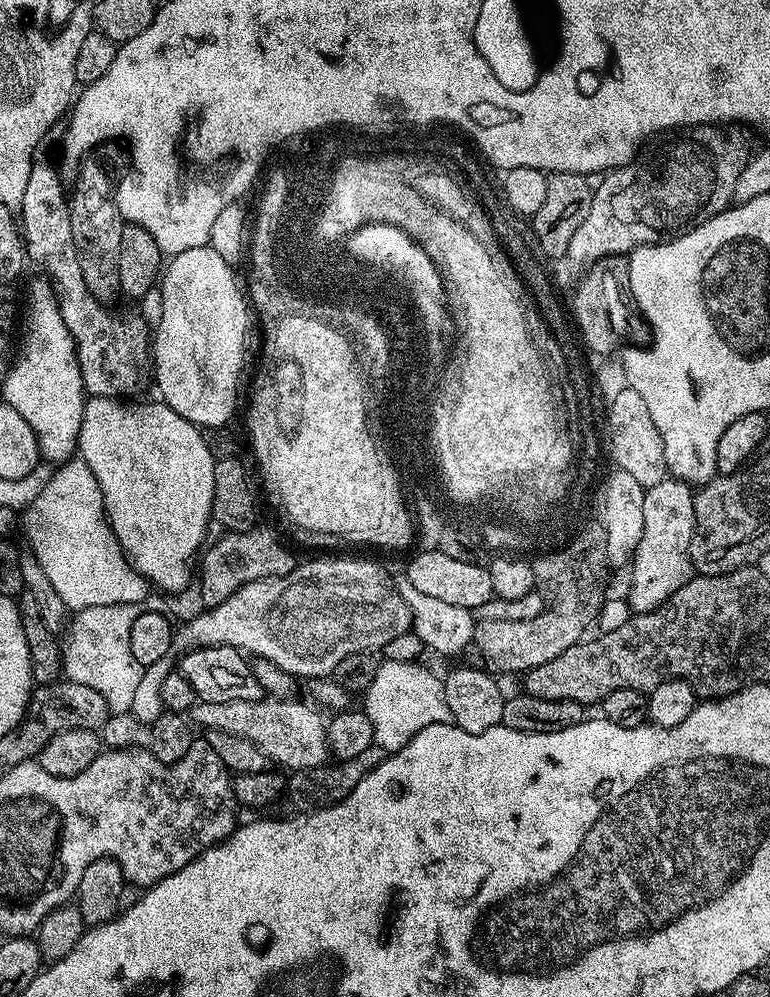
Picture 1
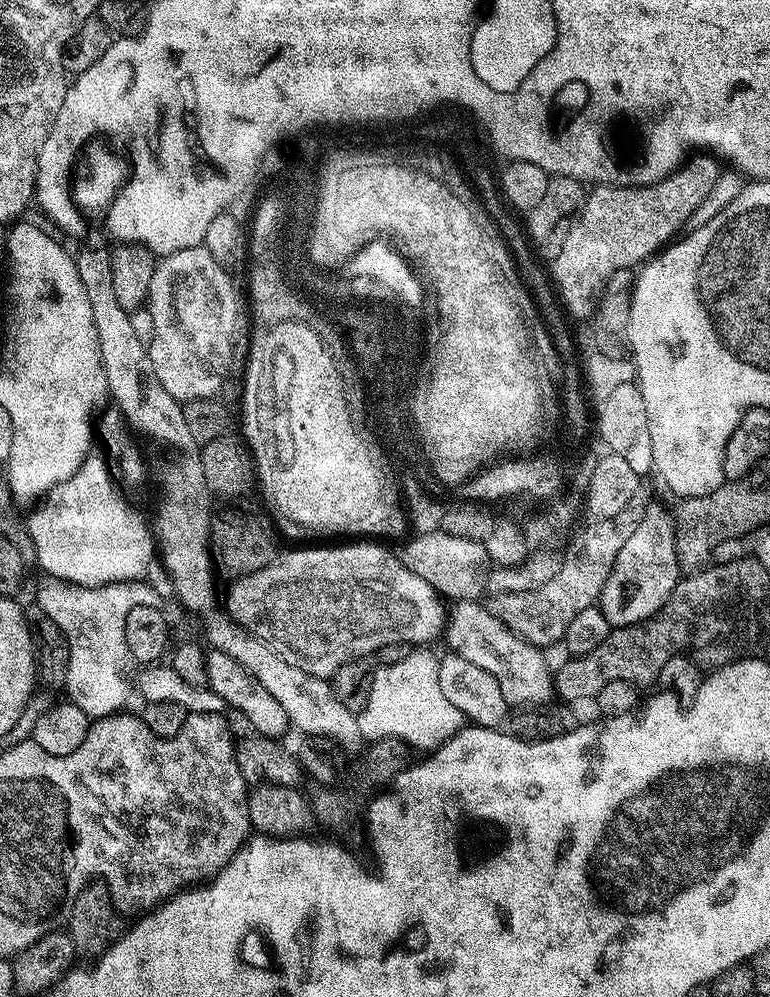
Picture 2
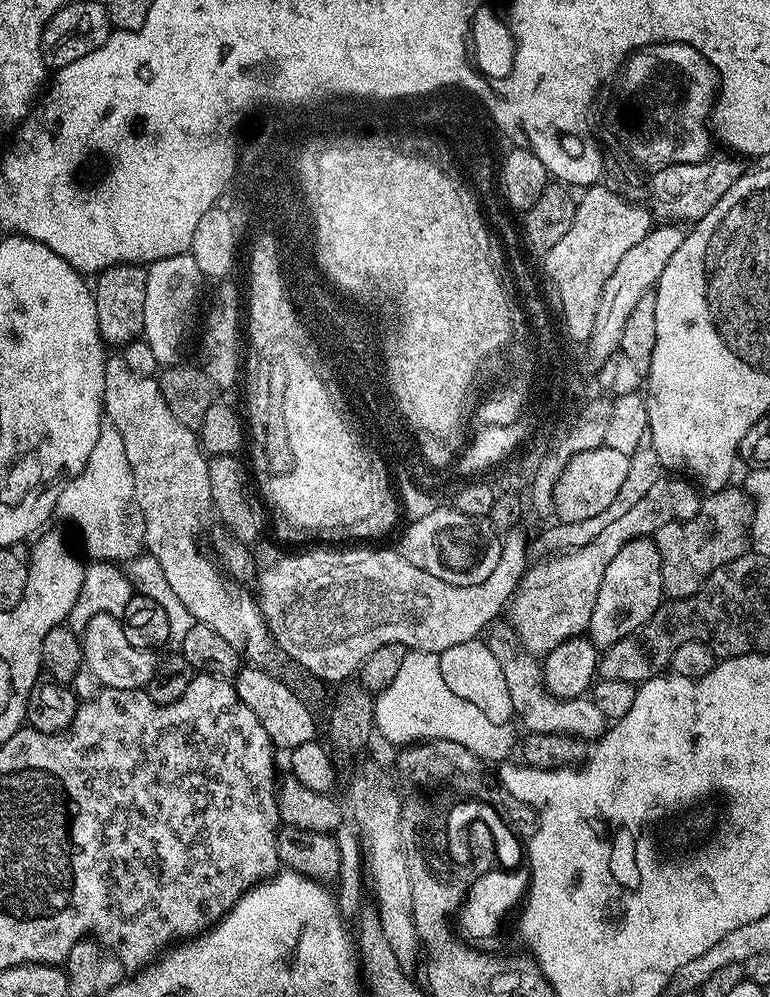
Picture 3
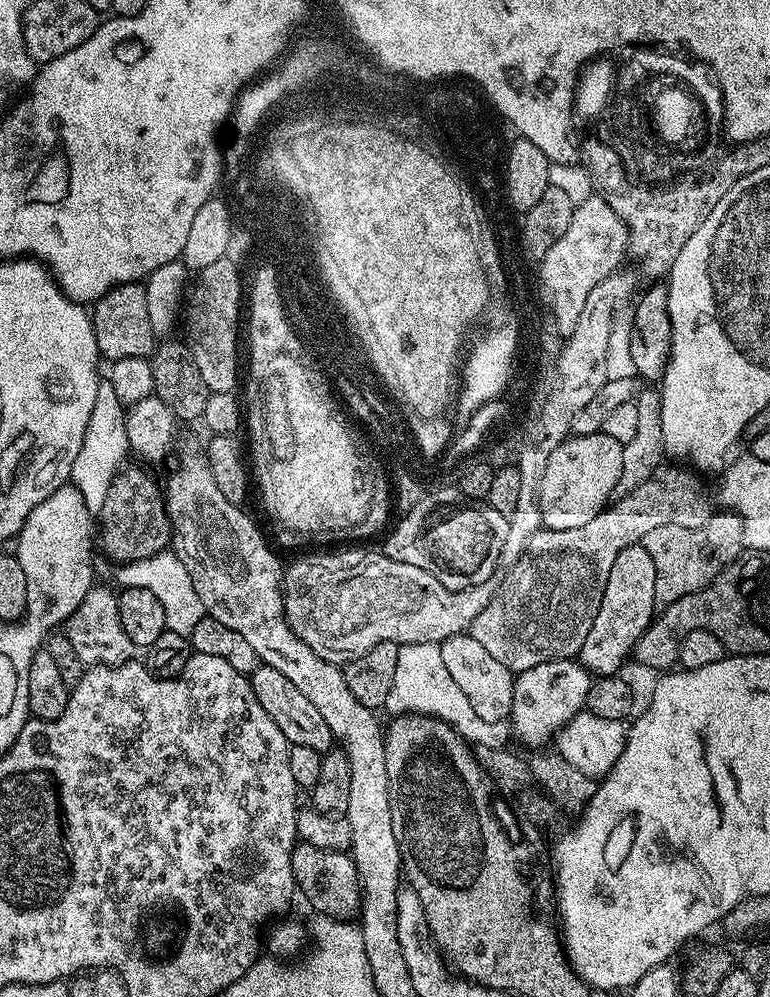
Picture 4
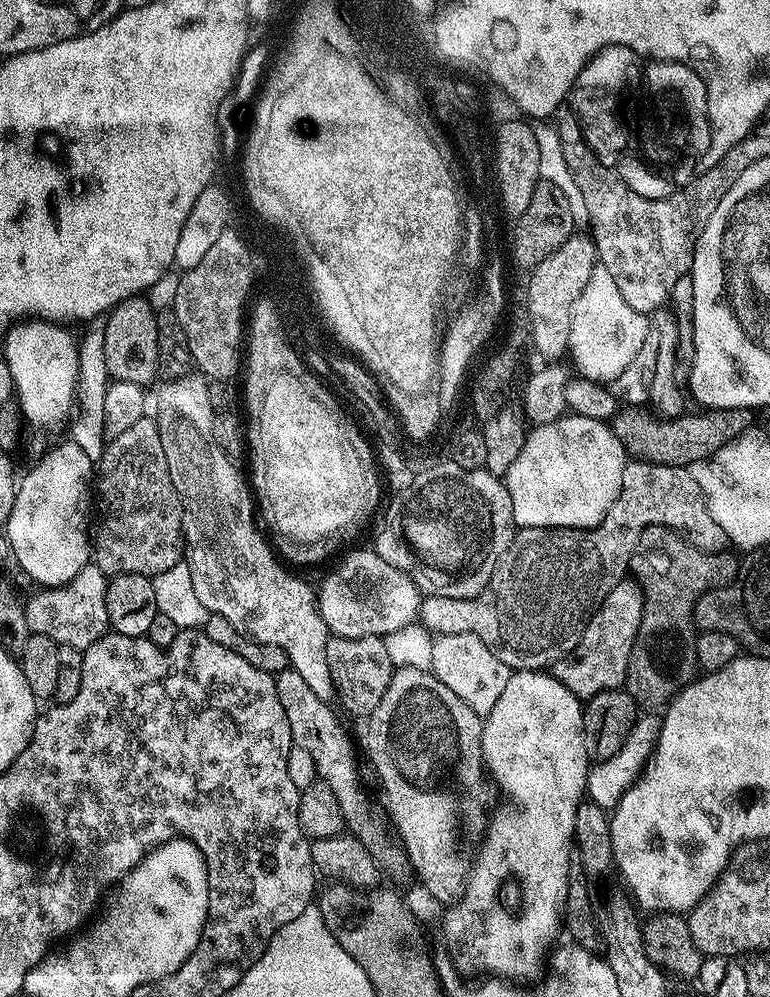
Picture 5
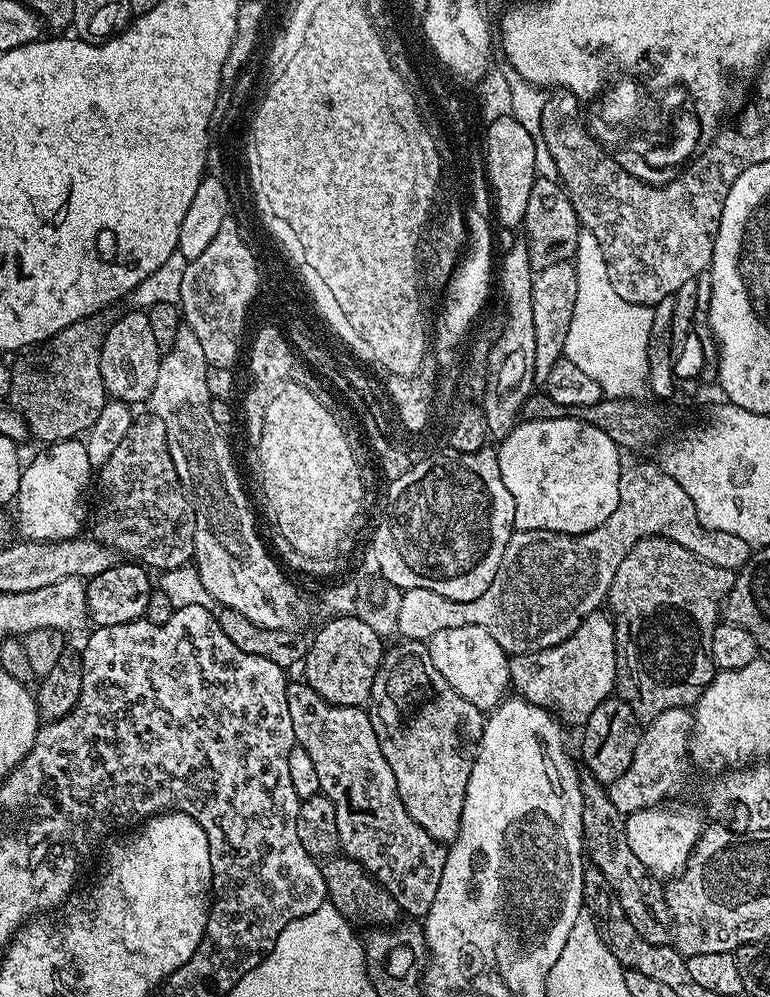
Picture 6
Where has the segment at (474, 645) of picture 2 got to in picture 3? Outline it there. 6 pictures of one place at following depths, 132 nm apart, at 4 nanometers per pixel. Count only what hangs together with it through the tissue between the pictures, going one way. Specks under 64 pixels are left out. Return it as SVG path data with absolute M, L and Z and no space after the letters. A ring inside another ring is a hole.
M496 632L487 637L488 649L498 658L502 666L502 674L506 678L506 686L510 690L510 702L515 719L534 732L565 732L581 738L599 737L605 731L604 715L594 706L591 698L565 698L551 690L544 683L544 670L541 661L533 653L508 641L504 632Z

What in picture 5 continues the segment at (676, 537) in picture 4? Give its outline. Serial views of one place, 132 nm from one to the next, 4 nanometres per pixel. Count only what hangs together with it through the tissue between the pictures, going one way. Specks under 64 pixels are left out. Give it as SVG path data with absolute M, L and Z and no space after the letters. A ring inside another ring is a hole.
M650 526L638 538L636 552L630 565L631 575L644 591L644 613L642 626L638 626L638 638L630 654L626 691L633 696L637 705L648 710L656 710L667 705L673 695L685 684L692 683L697 675L696 645L694 643L694 625L692 611L703 592L712 592L729 584L740 571L740 560L731 556L731 551L707 552L698 550L681 533L674 532L667 526Z

